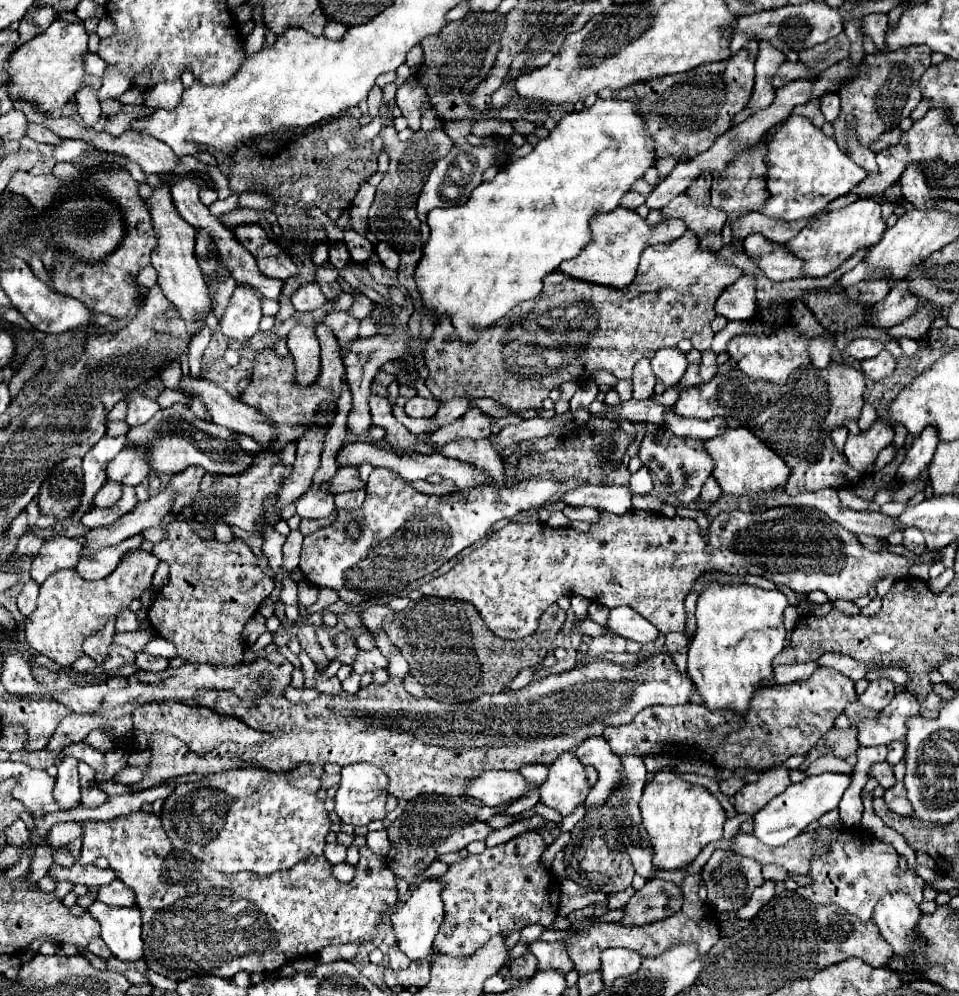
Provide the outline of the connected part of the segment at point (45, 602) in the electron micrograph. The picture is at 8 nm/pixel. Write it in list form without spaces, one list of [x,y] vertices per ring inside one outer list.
[[[134,551],[126,555],[114,573],[99,581],[87,581],[78,575],[76,569],[64,569],[50,575],[44,585],[40,585],[38,605],[26,619],[26,639],[28,643],[60,667],[70,667],[84,651],[82,643],[86,637],[96,635],[104,629],[108,619],[116,617],[134,599],[152,585],[158,559],[146,551]]]

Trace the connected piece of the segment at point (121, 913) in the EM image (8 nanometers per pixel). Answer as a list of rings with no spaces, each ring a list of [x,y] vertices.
[[[94,901],[88,911],[100,923],[102,939],[116,959],[124,963],[144,959],[140,911],[136,907],[114,909],[102,901]]]

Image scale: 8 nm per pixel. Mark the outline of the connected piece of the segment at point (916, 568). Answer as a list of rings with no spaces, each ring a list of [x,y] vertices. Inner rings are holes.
[[[931,561],[930,563],[915,564],[910,568],[909,574],[914,578],[919,578],[924,581],[929,580],[929,570],[936,563],[936,561]]]

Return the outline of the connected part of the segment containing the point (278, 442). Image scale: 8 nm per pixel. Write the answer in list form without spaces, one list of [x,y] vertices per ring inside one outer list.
[[[264,349],[256,357],[256,367],[252,373],[252,381],[248,383],[246,391],[240,395],[240,401],[258,409],[272,425],[276,425],[278,435],[272,443],[274,451],[282,451],[284,445],[290,441],[296,441],[304,431],[312,415],[318,413],[318,407],[324,399],[330,397],[330,391],[324,391],[316,385],[310,387],[298,387],[294,383],[294,361],[290,355],[278,357],[276,351]]]

